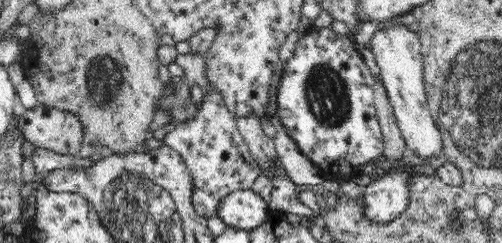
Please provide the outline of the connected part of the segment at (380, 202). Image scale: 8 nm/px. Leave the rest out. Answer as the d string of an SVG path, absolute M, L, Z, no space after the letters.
M392 170L363 189L362 215L373 224L394 222L409 206L411 174Z

